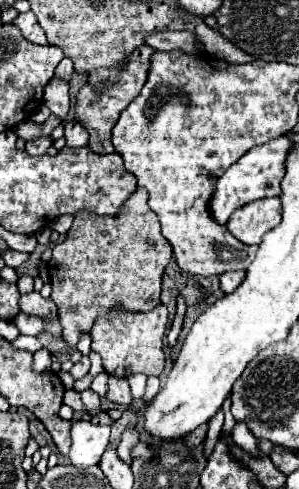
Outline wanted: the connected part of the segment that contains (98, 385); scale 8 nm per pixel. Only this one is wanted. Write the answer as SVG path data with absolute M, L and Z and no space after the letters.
M102 372L98 374L92 381L90 388L100 395L100 397L104 397L108 390L108 378L109 375L106 372Z

